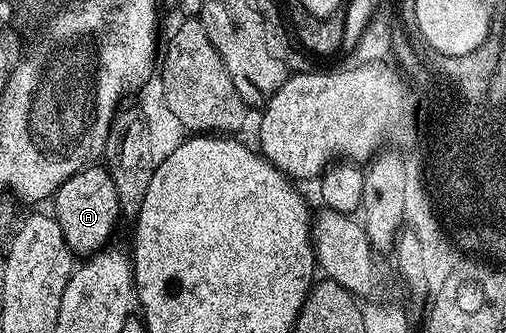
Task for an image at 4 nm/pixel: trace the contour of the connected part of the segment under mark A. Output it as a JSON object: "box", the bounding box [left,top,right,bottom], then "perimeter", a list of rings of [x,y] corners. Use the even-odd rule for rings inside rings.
{"box":[53,167,121,255],"perimeter":[[[88,167],[65,179],[55,192],[53,204],[53,216],[65,235],[65,243],[75,255],[96,252],[106,242],[103,240],[114,231],[115,224],[121,221],[117,187],[103,167]]]}

